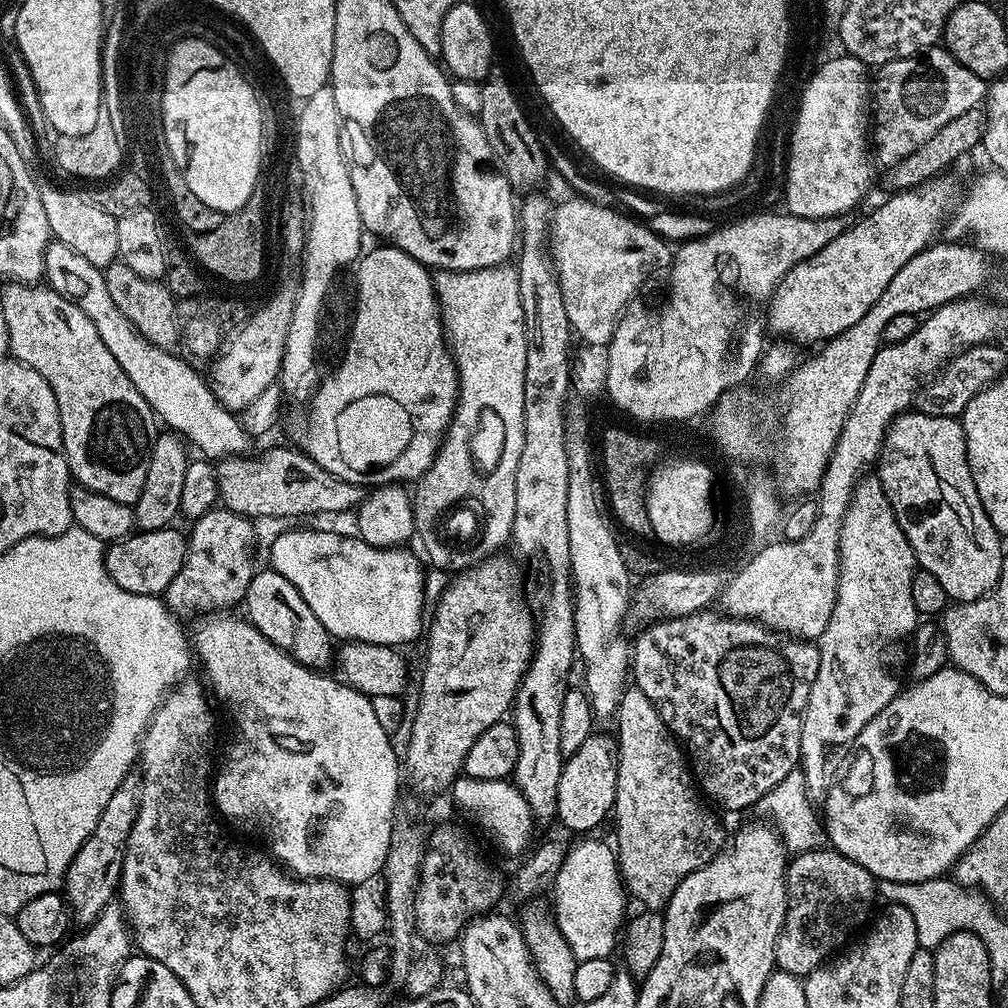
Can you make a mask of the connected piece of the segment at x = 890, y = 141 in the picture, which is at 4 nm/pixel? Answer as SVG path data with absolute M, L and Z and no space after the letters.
M928 48L919 56L907 56L879 65L874 72L874 83L870 88L870 104L874 109L874 156L881 165L899 163L908 154L913 154L923 143L930 141L946 122L966 114L971 108L981 107L986 95L986 81L978 74L966 70L947 48Z

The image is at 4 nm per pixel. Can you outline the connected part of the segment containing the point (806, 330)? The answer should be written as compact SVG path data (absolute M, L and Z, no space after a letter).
M931 179L921 187L889 195L881 208L857 224L855 221L830 246L791 268L767 301L767 331L797 345L819 345L854 326L882 298L882 290L890 286L894 274L933 243L939 232L941 235L946 218L951 217L958 203L955 186L944 179Z

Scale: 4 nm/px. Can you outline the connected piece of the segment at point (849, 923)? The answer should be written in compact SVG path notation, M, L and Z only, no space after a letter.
M828 846L793 855L789 859L788 872L784 875L784 882L788 905L786 906L786 918L782 922L782 930L776 939L776 968L791 976L803 978L825 963L837 949L847 945L849 943L848 935L860 923L863 925L873 915L872 903L878 900L878 884L866 869L858 866L858 862L846 858L841 852Z

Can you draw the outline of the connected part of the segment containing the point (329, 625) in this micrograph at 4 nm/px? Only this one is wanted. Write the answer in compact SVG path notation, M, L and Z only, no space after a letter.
M304 528L301 532L284 532L272 544L271 571L282 574L282 578L286 578L286 582L290 582L298 594L302 594L302 598L306 598L306 606L318 614L318 622L322 622L322 626L326 626L328 633L337 641L402 646L400 644L408 644L419 636L421 639L426 628L426 571L421 557L416 557L408 546L375 548L365 540L352 536L339 536L336 532L315 532L312 528Z

